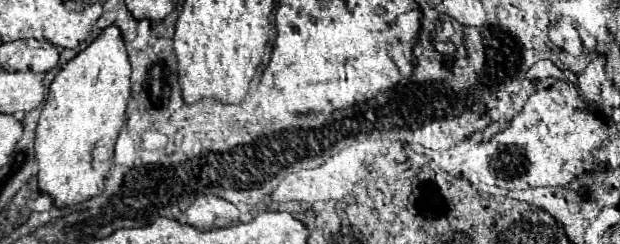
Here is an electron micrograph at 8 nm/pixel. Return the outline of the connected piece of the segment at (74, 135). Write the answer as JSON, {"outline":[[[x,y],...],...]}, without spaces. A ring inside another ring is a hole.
{"outline":[[[110,26],[84,52],[70,60],[50,84],[48,100],[40,112],[34,138],[34,154],[38,162],[38,190],[52,198],[58,208],[68,208],[100,196],[104,192],[106,174],[112,170],[112,148],[120,128],[126,122],[126,104],[130,98],[130,60],[118,28]]]}

